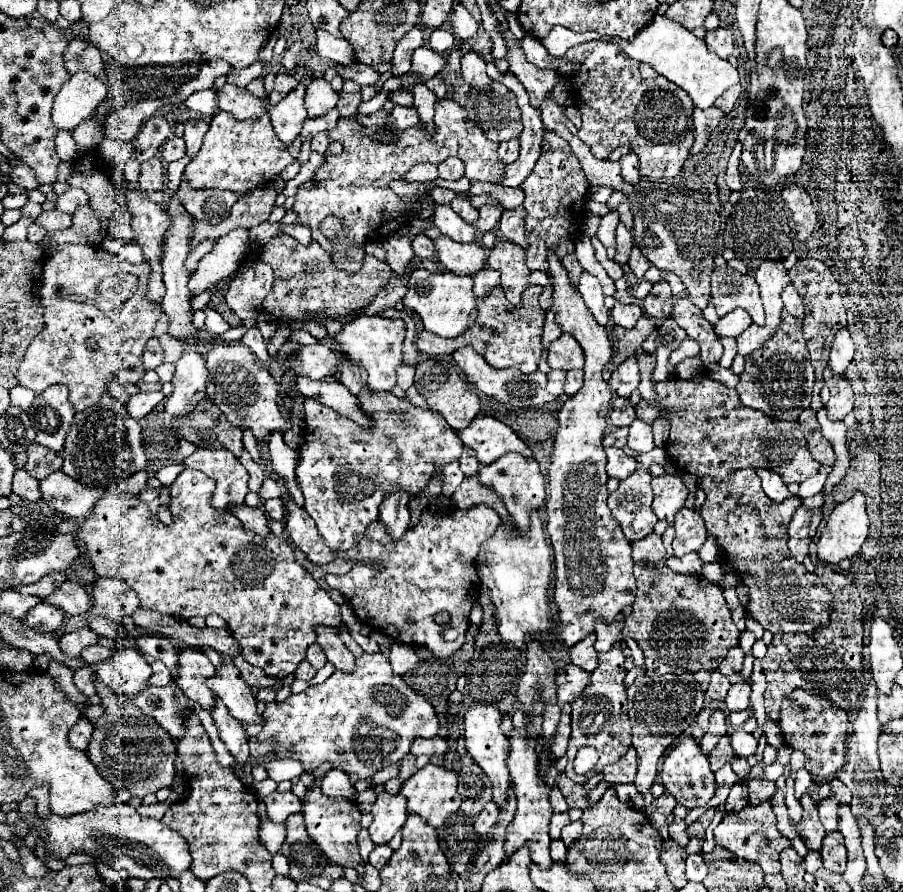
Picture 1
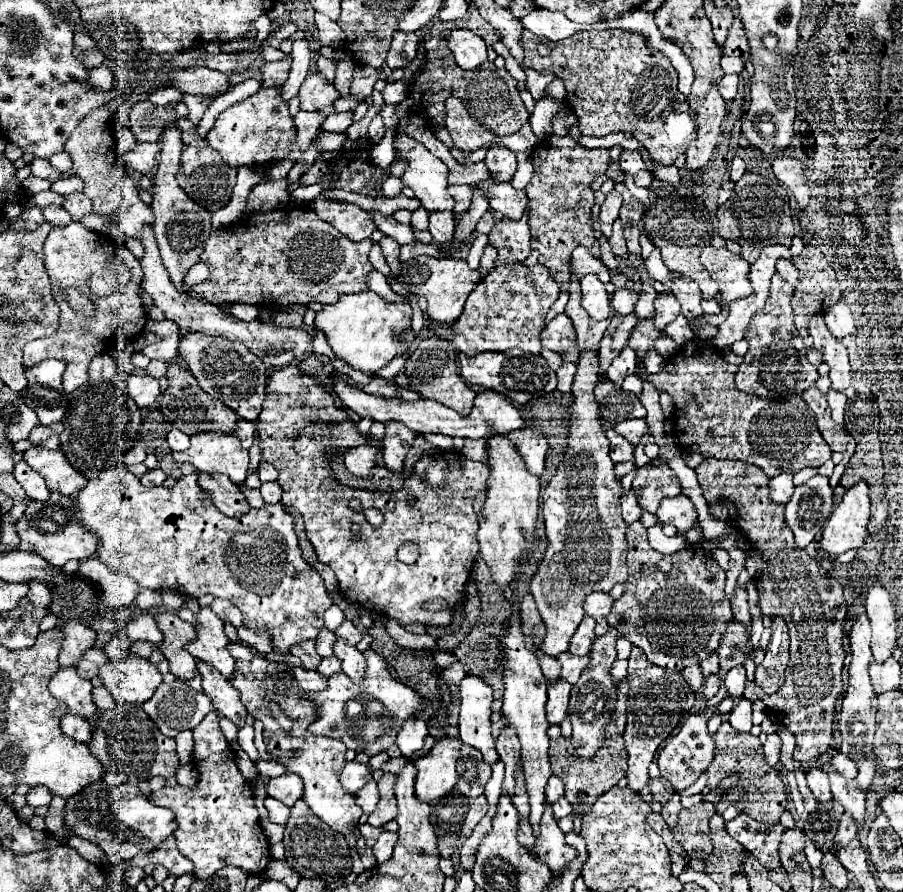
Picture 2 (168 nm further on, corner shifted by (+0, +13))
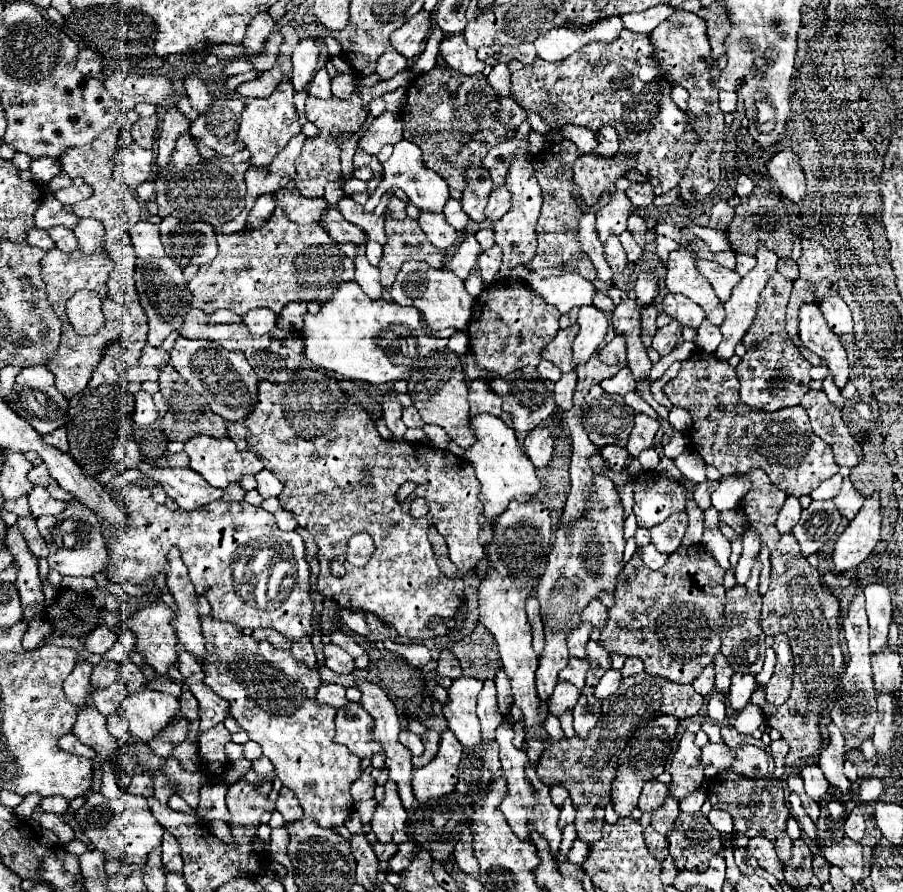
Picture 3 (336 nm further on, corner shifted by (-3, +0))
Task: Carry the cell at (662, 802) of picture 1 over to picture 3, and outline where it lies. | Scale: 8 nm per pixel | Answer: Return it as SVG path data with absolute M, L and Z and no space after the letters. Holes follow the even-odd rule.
M651 780L643 788L643 794L639 798L639 808L647 810L647 812L653 812L653 810L657 810L661 806L661 802L667 798L667 794L669 794L667 784Z

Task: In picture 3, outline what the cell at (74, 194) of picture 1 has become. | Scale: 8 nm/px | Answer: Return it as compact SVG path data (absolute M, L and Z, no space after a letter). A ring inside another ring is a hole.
M81 218L77 222L77 226L73 228L77 240L79 240L79 248L83 252L103 252L103 224L97 222L95 218Z

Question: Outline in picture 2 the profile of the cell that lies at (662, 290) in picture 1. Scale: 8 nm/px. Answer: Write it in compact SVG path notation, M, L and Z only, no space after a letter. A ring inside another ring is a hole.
M670 291L658 295L654 301L654 307L656 307L654 325L658 331L662 331L666 325L670 325L680 315L680 303L676 301L676 297Z

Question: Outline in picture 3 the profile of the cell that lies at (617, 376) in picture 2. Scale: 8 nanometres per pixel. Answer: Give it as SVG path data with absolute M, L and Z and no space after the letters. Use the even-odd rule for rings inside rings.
M629 366L621 368L613 378L603 380L603 382L601 382L601 388L603 388L605 392L619 394L619 396L625 396L627 392L635 390L635 380L633 380L633 374L631 374Z

